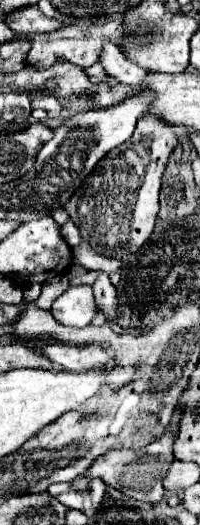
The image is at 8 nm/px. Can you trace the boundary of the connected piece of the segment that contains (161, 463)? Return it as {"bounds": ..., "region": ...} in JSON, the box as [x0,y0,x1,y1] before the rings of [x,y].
{"bounds":[86,405,182,503],"region":[[[178,405],[174,409],[174,415],[170,419],[170,425],[166,427],[164,435],[160,439],[156,439],[154,443],[146,445],[146,447],[140,447],[138,451],[126,451],[126,449],[120,449],[120,451],[108,451],[104,455],[100,455],[92,467],[86,471],[88,477],[100,477],[106,485],[112,485],[120,491],[124,491],[128,497],[134,497],[134,499],[140,499],[140,501],[148,501],[148,503],[158,503],[164,495],[164,487],[162,487],[162,479],[166,477],[172,461],[174,461],[174,453],[172,453],[172,447],[174,447],[174,439],[178,435],[178,423],[182,419],[182,405]]]}

